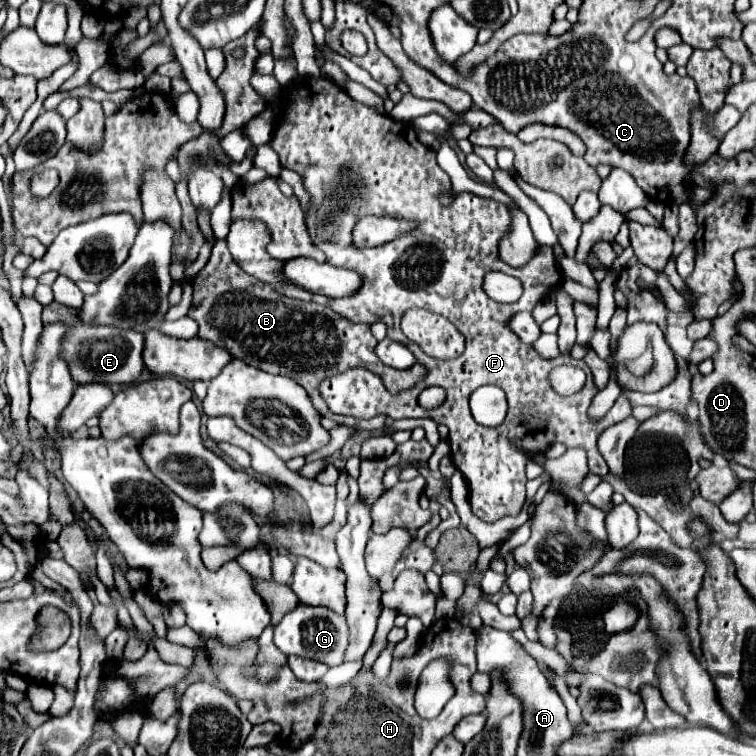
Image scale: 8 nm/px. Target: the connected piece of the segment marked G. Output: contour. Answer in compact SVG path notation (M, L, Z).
M300 603L296 609L286 613L282 621L274 629L274 645L284 655L298 655L304 659L314 659L326 663L328 667L336 667L344 663L346 649L350 645L350 627L344 615L328 609Z

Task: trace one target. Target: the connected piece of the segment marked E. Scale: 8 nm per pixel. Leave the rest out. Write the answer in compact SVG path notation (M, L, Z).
M58 275L58 279L52 285L54 291L54 303L46 305L42 311L42 323L66 323L70 331L64 335L64 341L60 345L60 359L66 361L74 385L88 385L88 383L102 383L102 385L132 385L140 377L144 363L142 363L142 345L144 335L132 329L118 329L108 325L84 325L80 319L80 309L84 293L78 289L76 281L72 281L66 275Z

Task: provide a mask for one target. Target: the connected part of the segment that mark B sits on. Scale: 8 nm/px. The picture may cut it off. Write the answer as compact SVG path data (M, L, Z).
M214 243L206 267L196 275L194 299L188 317L200 325L200 337L228 349L236 359L242 359L244 363L266 373L288 375L294 379L306 389L314 407L324 417L328 417L328 407L318 393L318 383L324 375L336 373L338 369L368 367L384 379L388 393L406 391L428 373L428 369L420 363L408 371L398 371L384 365L374 353L378 341L372 335L370 325L352 323L338 317L334 311L324 311L322 307L290 299L266 283L256 283L256 279L250 279L244 271L240 271L226 243Z

